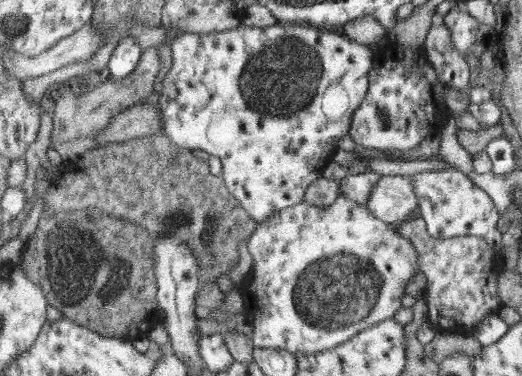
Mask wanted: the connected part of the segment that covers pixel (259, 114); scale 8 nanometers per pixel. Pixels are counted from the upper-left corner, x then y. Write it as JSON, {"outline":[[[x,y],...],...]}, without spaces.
{"outline":[[[276,23],[266,27],[239,26],[226,32],[212,32],[209,34],[186,32],[178,36],[172,44],[173,63],[164,77],[160,89],[160,99],[157,101],[158,111],[161,113],[164,128],[160,135],[168,137],[174,145],[182,149],[201,149],[209,155],[218,157],[223,166],[221,177],[230,189],[230,193],[241,203],[243,210],[248,212],[256,221],[263,222],[276,215],[282,209],[300,204],[304,199],[306,187],[322,176],[322,171],[332,160],[338,148],[338,139],[348,135],[352,129],[352,119],[355,111],[364,102],[369,93],[371,83],[371,69],[374,63],[374,50],[370,46],[361,44],[349,38],[339,29],[319,28],[302,23]]]}

